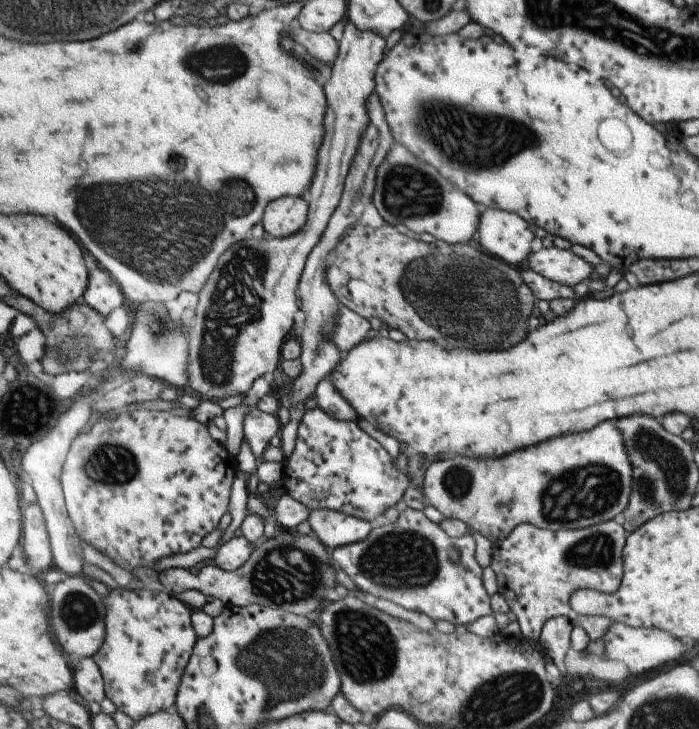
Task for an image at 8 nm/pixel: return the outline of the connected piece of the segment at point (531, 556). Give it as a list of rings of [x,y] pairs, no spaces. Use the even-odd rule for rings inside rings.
[[[619,520],[603,522],[599,526],[584,529],[543,530],[533,524],[525,523],[518,526],[504,541],[500,541],[493,549],[490,566],[496,574],[497,585],[501,588],[501,595],[508,603],[510,610],[516,615],[522,634],[539,643],[546,628],[547,621],[561,615],[572,617],[569,598],[575,590],[597,590],[611,594],[619,588],[623,572],[621,552],[626,539],[625,528]]]

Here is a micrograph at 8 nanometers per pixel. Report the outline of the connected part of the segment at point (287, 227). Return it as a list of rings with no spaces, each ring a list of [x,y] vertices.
[[[283,196],[267,206],[261,223],[273,238],[287,238],[303,230],[309,216],[308,196]]]

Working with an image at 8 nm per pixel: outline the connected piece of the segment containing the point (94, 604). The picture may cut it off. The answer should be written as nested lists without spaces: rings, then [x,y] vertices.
[[[66,576],[60,583],[55,584],[51,596],[52,630],[57,634],[61,646],[69,654],[81,654],[81,659],[83,656],[94,657],[107,638],[106,603],[104,598],[97,594],[97,590],[87,583],[85,577]]]

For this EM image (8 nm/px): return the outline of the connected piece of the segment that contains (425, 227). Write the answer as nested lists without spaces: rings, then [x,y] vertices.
[[[395,144],[379,167],[373,200],[381,216],[393,226],[403,224],[417,234],[427,232],[449,244],[465,244],[477,239],[482,218],[475,199],[454,188],[435,166],[417,158],[403,144]]]

